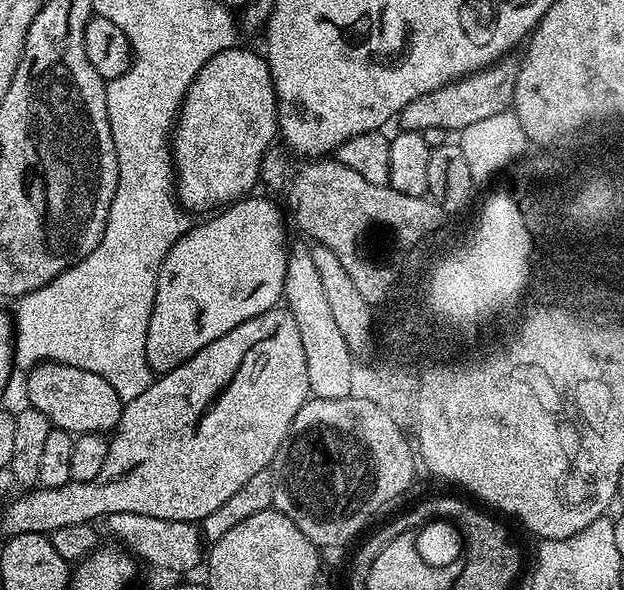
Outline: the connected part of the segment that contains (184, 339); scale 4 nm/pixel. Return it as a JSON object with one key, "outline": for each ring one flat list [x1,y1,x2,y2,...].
{"outline":[[254,198,227,206,199,227,191,226,164,257,146,338,151,371,176,369,216,337,224,337,236,325,279,306,286,290,286,227,273,198]]}

